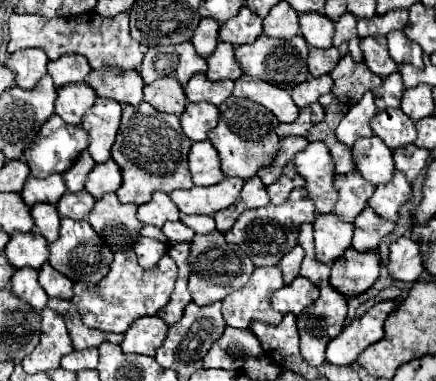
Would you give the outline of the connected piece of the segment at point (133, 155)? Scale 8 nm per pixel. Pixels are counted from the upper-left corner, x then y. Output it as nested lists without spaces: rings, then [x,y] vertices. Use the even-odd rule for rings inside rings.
[[[140,102],[138,110],[134,106],[124,106],[122,124],[112,148],[112,160],[122,170],[122,186],[116,196],[120,202],[146,204],[156,190],[170,194],[176,188],[192,188],[192,174],[188,170],[188,152],[192,140],[182,132],[180,120],[174,114],[162,114],[154,110],[148,102]]]

